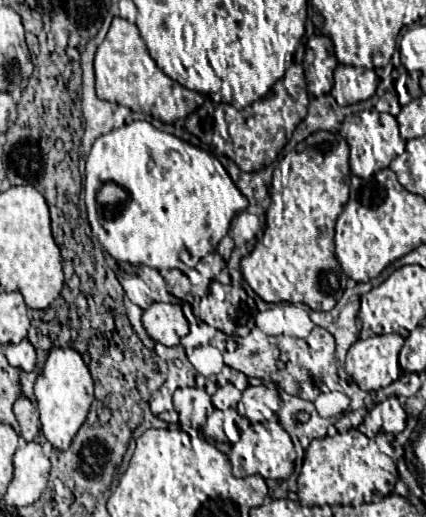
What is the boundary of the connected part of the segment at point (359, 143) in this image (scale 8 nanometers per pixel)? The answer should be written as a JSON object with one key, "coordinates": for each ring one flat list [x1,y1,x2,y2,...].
{"coordinates":[[376,109,364,110,347,116,343,120,343,126,341,126,339,134,349,142,349,148,351,148,351,158,349,158,351,172,355,176,359,176,359,178,373,176,375,172,387,168,389,162,395,156,405,152,405,142,399,136,399,126,396,118,393,118,388,113,379,113]]}

